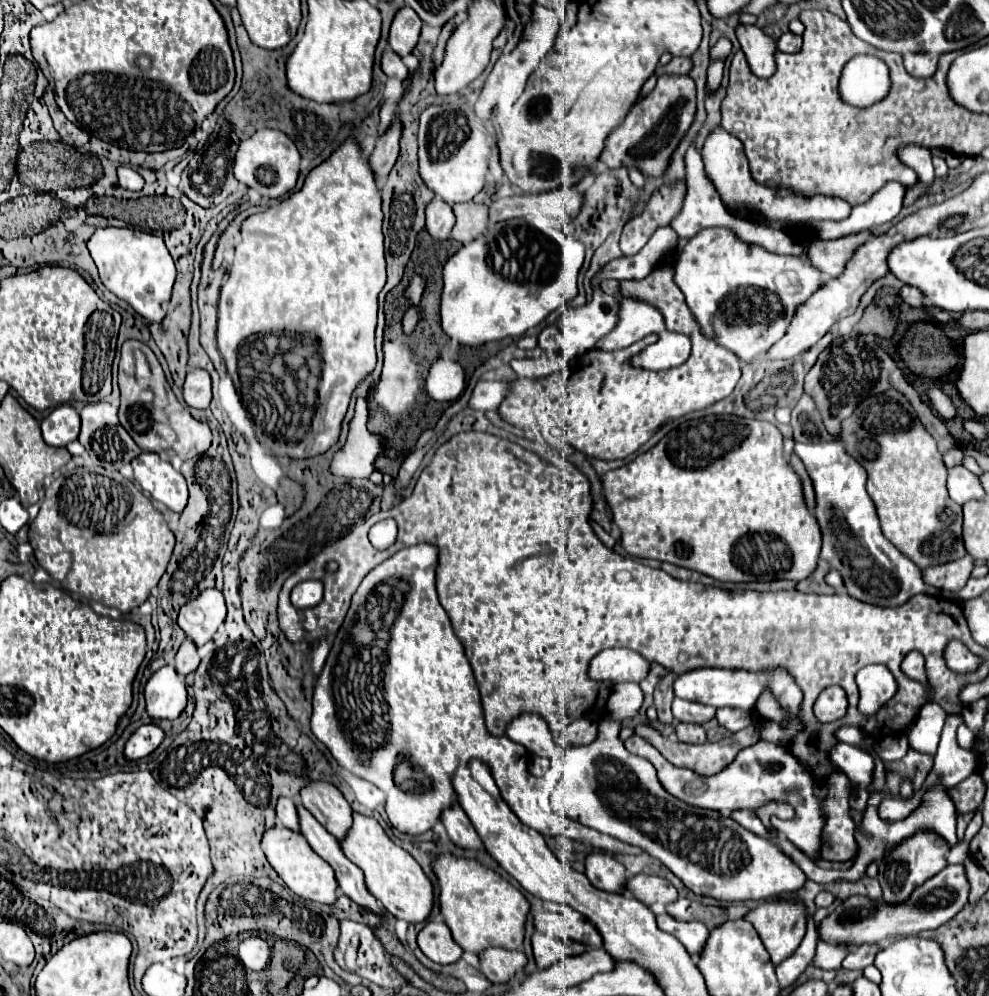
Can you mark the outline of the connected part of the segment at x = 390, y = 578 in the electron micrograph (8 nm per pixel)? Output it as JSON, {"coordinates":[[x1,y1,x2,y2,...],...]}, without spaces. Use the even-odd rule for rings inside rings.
{"coordinates":[[418,543,400,549,364,577,362,585,356,589,352,597,344,623,336,633,330,655,314,685,312,733,316,735,316,739,320,739,330,749,332,757,340,767,348,769,350,773,366,781,372,781,376,787,386,791,386,815,400,833,418,835,432,829,434,821,440,819,440,809,458,803,456,793,450,785,454,769,464,765,468,759,476,759,490,765,490,771,496,779,496,785,504,801,520,817,520,821,526,821,526,825,532,825,532,829,540,831,542,835,554,837,566,835,568,839,590,843,592,847,612,855,642,853,640,847,628,845,624,841,618,841,616,837,604,835,596,829,576,823,574,819,566,819,554,813,548,801,540,801,542,781,534,777,528,769,530,753,522,745,510,741,506,735,502,737,490,735,490,731,484,725,480,691,474,681,472,667,436,595,434,585,436,565,438,565,438,547,430,543],[368,719,388,719,390,725,386,731,378,731,374,725,368,725,370,723]]}

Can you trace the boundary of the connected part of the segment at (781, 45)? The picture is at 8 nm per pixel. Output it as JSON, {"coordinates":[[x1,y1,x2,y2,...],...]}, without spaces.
{"coordinates":[[784,33,778,39,778,51,784,51,784,53,796,53,800,51,800,45,802,45,802,37,796,33]]}

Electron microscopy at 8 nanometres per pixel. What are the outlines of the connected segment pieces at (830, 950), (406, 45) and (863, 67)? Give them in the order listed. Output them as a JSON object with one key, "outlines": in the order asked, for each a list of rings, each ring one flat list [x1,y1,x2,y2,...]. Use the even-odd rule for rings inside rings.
{"outlines":[[[820,941,818,943,818,953,814,957,814,965,816,967,822,967,822,969,840,969,844,957,850,953,850,947,848,945,832,945,832,943,826,943,826,941]],[[402,7,396,13,392,27,390,27,390,47,400,57,406,57,408,53,414,51,414,47,418,43,420,27,422,27,420,17,410,7]],[[856,55,844,65,840,77,840,99,854,107,870,107,888,95,888,89,872,89,872,83,884,79,888,85,888,67,882,59,870,55]]]}

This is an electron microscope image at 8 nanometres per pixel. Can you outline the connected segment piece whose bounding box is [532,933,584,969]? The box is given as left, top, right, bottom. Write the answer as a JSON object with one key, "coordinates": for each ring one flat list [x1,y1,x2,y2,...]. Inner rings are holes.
{"coordinates":[[534,933,532,935,532,951,534,951,534,961,540,969,546,969,548,965,560,961,562,957,566,955,572,955,572,953,582,953,584,951,584,945,576,945,574,943,574,951,564,945,562,941,556,941,556,939,550,939,546,937,544,933]]}

